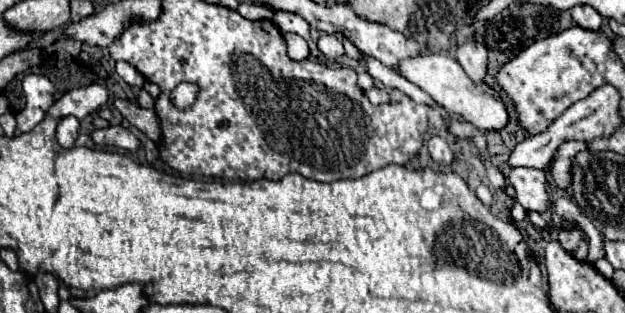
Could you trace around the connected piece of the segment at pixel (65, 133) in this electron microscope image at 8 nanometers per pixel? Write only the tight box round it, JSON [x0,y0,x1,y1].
[56,115,80,149]

